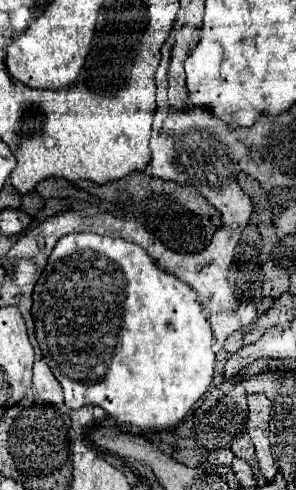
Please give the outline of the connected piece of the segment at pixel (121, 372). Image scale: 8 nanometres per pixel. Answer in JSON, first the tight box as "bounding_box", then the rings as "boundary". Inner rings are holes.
{"bounding_box":[32,234,256,431],"boundary":[[[68,234],[58,240],[52,256],[48,258],[48,264],[40,276],[40,280],[34,286],[34,306],[32,306],[32,316],[36,324],[36,338],[40,344],[40,350],[44,354],[44,360],[48,362],[50,370],[54,372],[56,380],[64,388],[64,398],[68,408],[82,408],[82,406],[100,406],[104,408],[112,418],[118,418],[120,424],[128,424],[139,431],[145,431],[150,428],[168,428],[176,426],[194,406],[194,402],[204,396],[208,390],[210,382],[212,389],[224,380],[223,371],[227,360],[232,354],[237,352],[243,346],[245,334],[250,326],[256,321],[254,314],[250,312],[250,304],[240,304],[240,312],[236,310],[208,310],[198,302],[198,294],[184,282],[180,282],[176,276],[166,274],[164,270],[158,268],[158,264],[146,254],[144,248],[138,244],[126,242],[122,238],[112,238],[112,236],[98,236],[98,234]]]}

